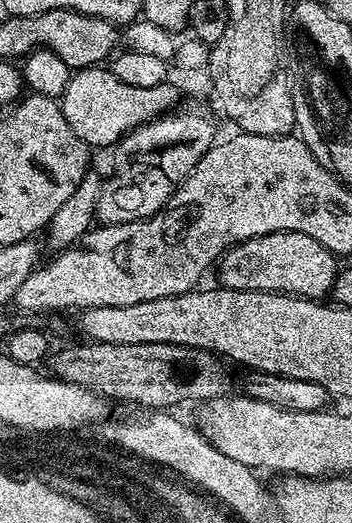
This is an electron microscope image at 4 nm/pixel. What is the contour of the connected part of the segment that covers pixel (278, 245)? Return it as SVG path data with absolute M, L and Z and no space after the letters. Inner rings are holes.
M269 233L253 237L226 250L220 258L221 284L227 289L259 289L265 293L289 293L322 299L333 290L335 254L303 233Z

